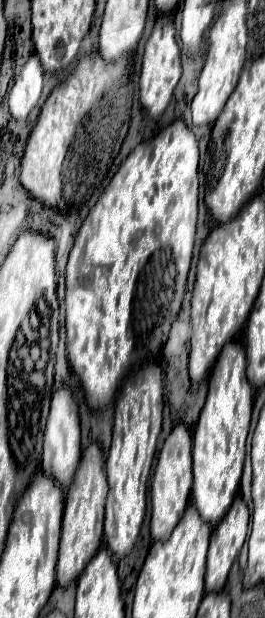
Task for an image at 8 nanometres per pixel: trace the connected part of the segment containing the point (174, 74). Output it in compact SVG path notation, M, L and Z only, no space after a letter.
M159 17L151 37L145 43L145 55L143 55L142 69L139 79L139 99L143 109L149 113L151 119L159 119L165 107L169 105L173 95L173 89L181 77L181 53L179 45L175 41L175 25L169 17Z

